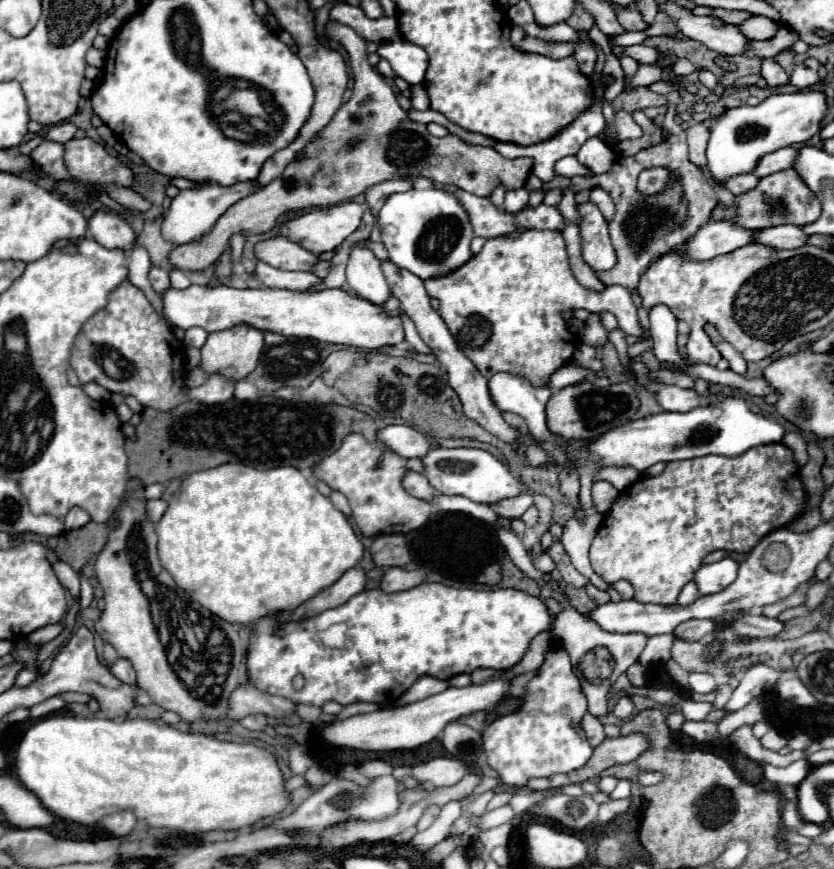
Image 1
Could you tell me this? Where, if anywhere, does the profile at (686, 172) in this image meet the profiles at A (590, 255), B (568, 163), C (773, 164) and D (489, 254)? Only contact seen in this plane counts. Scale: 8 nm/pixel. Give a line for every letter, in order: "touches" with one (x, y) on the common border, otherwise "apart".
A: touches (613, 251)
B: touches (581, 175)
C: apart
D: touches (632, 302)

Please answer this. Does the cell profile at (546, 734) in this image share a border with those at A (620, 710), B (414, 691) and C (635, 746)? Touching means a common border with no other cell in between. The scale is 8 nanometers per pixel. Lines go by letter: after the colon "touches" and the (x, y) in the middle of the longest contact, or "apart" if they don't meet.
A: apart
B: apart
C: touches (560, 772)

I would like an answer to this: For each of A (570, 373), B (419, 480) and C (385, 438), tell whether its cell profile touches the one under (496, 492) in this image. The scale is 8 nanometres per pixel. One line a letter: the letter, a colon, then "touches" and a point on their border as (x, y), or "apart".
A: apart
B: touches (429, 482)
C: touches (429, 452)

